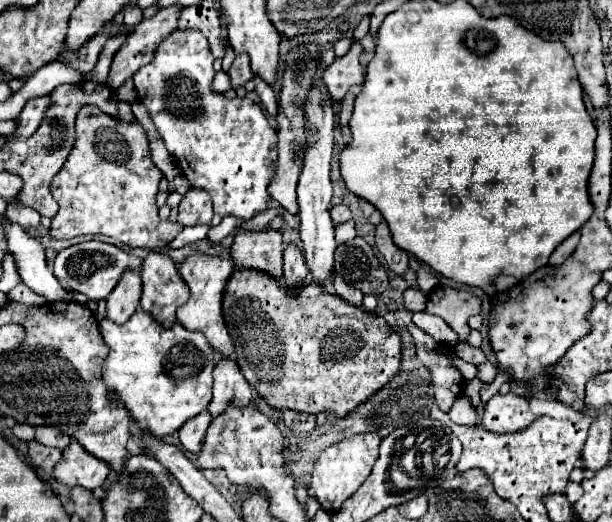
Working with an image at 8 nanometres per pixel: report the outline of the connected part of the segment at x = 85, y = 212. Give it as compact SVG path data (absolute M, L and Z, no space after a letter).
M82 106L76 118L76 146L70 152L64 168L54 176L52 196L60 204L58 214L52 218L50 236L58 240L68 240L84 234L106 234L120 240L126 246L140 246L151 250L161 249L168 245L182 231L178 222L160 220L156 194L162 180L162 172L154 166L150 158L150 146L144 128L134 122L122 122L108 114L102 114L96 106Z

